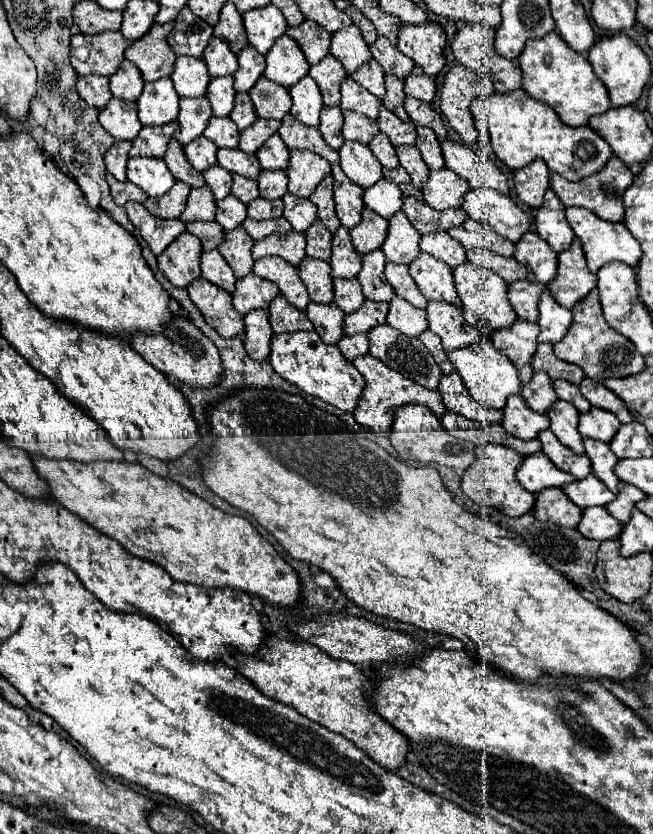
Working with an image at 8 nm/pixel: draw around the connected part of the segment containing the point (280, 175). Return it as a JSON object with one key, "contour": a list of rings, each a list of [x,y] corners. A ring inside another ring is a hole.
{"contour":[[[262,171],[258,179],[260,197],[264,199],[282,199],[288,193],[288,177],[284,171]]]}

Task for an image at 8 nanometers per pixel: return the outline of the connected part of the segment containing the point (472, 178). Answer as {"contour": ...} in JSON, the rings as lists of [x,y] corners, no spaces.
{"contour":[[[452,141],[442,143],[442,155],[446,167],[454,171],[458,177],[462,177],[464,181],[468,181],[472,189],[490,187],[496,189],[498,193],[508,195],[508,181],[504,173],[494,165],[494,161],[484,159],[476,155],[470,147]]]}

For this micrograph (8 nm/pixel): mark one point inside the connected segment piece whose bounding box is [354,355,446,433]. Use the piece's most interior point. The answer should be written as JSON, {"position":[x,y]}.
{"position":[385,389]}

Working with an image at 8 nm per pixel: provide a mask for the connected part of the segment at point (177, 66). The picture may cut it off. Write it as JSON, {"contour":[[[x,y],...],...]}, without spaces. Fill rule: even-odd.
{"contour":[[[178,57],[174,63],[174,73],[170,75],[180,97],[204,97],[210,75],[204,59]]]}

